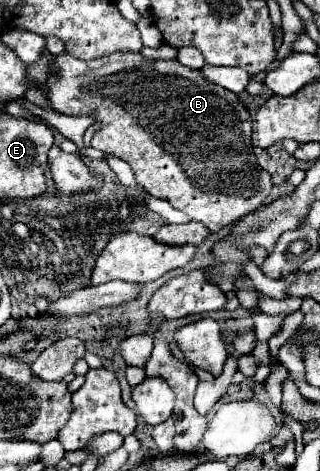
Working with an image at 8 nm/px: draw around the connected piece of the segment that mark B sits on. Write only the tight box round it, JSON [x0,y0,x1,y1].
[44,52,272,232]

